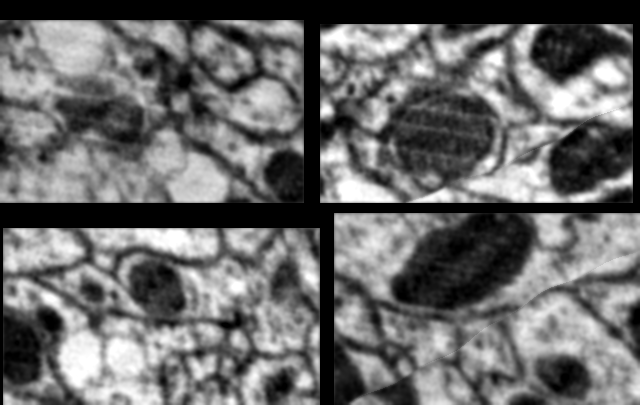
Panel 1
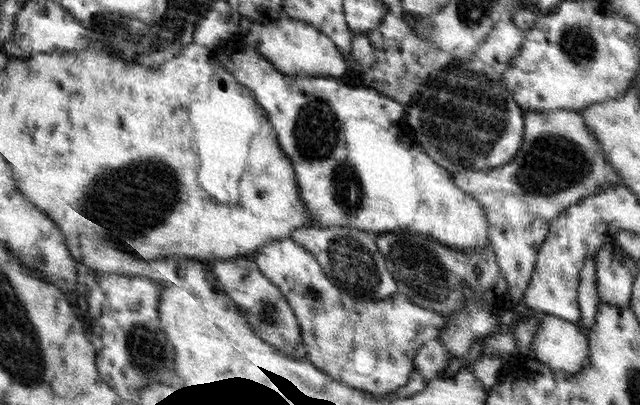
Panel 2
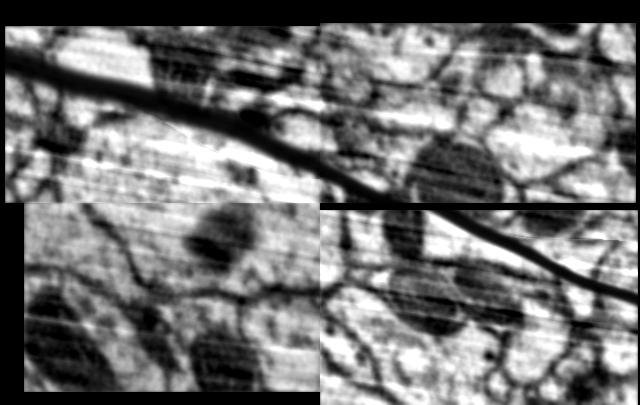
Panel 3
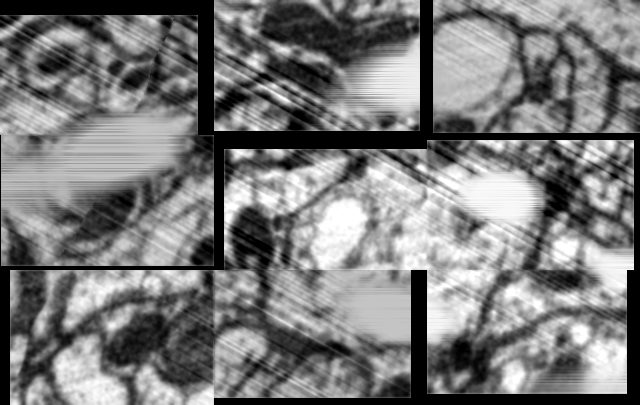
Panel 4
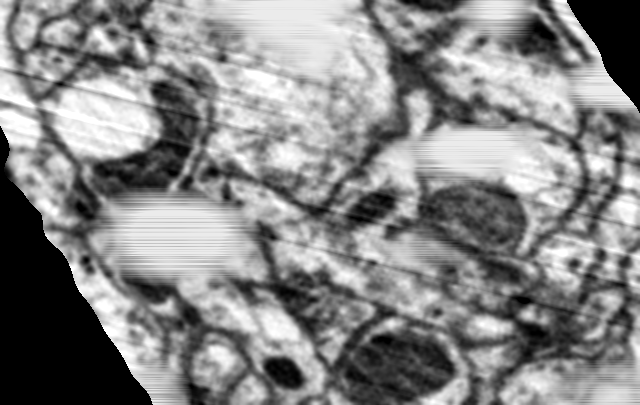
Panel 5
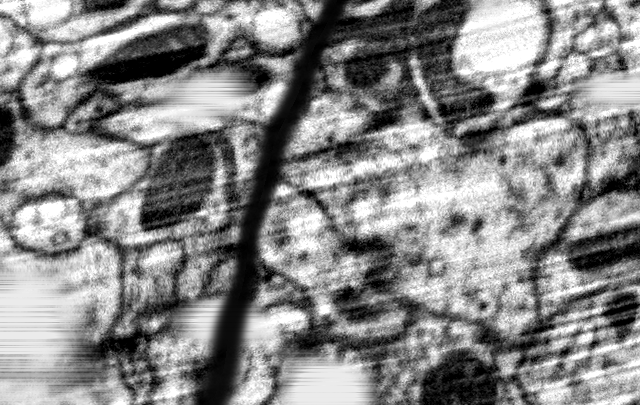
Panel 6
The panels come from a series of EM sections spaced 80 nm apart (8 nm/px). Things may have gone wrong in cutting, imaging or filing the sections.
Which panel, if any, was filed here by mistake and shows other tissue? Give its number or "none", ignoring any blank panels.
none

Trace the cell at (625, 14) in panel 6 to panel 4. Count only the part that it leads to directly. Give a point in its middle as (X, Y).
(591, 92)

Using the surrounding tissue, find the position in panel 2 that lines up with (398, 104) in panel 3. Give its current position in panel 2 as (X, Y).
(411, 25)

